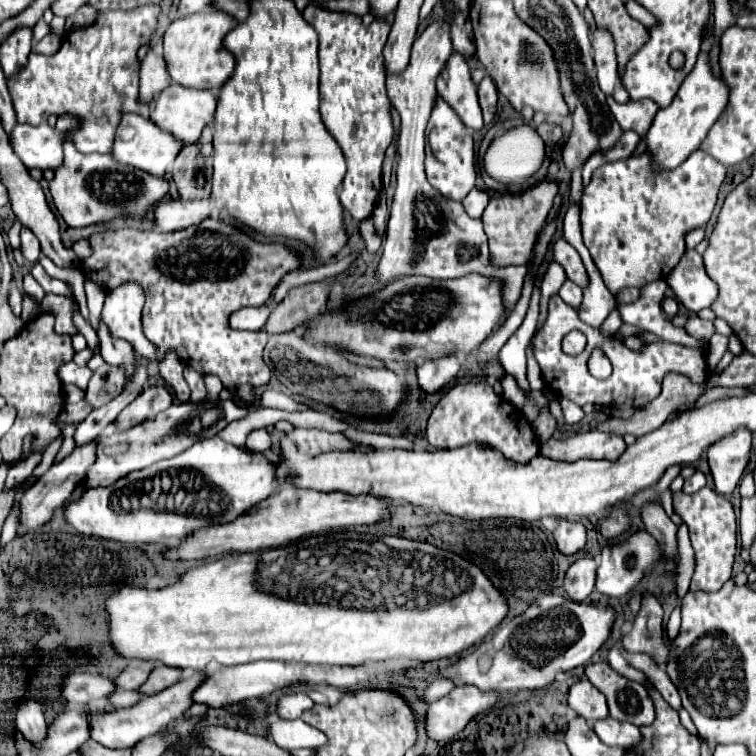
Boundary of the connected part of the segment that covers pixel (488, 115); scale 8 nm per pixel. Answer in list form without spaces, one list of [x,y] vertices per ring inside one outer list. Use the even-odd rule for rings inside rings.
[[[485,75],[483,81],[477,85],[477,95],[479,95],[481,111],[483,111],[483,121],[485,125],[489,125],[497,111],[497,87],[489,75]]]

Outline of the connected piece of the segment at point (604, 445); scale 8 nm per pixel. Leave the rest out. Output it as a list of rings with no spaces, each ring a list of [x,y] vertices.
[[[587,431],[573,435],[565,441],[549,439],[541,445],[541,453],[551,459],[577,461],[577,459],[619,459],[625,451],[625,441],[621,435],[611,435],[603,431]]]

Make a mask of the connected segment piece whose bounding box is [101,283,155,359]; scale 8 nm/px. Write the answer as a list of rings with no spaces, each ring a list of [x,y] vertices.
[[[123,283],[107,293],[101,319],[109,327],[111,337],[127,339],[135,353],[145,359],[153,359],[155,345],[149,343],[141,329],[143,299],[143,289],[137,283]]]

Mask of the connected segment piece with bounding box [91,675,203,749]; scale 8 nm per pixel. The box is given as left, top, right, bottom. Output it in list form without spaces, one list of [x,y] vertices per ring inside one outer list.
[[[195,675],[191,679],[185,679],[181,683],[167,687],[155,695],[143,697],[131,709],[115,709],[109,713],[91,715],[91,739],[95,739],[97,743],[101,743],[109,749],[131,749],[143,737],[157,735],[159,731],[163,731],[163,727],[167,727],[167,723],[171,723],[171,719],[177,719],[179,715],[183,715],[193,705],[191,693],[201,681],[203,681],[203,677]]]

